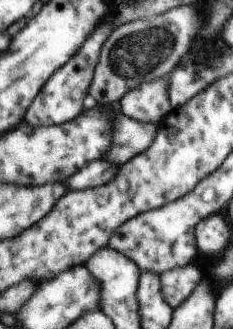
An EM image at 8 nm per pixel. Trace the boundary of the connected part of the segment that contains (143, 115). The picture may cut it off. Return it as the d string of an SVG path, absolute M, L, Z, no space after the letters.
M166 78L140 83L120 99L122 113L136 121L158 125L172 112L166 89Z

